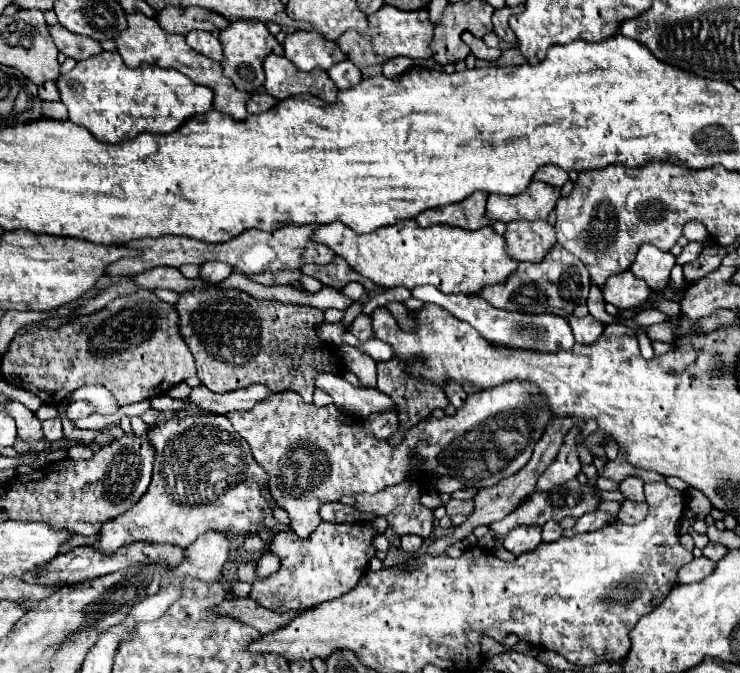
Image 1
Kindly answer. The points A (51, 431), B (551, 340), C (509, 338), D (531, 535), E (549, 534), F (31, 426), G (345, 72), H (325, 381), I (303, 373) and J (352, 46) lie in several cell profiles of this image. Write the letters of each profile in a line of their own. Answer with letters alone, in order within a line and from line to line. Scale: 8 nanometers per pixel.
A
B C
D
E
F
G
H
I
J

